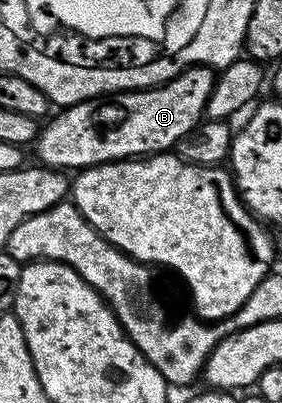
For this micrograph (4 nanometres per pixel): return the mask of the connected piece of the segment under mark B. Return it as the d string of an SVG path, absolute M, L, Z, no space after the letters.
M192 68L176 73L159 86L159 92L157 86L151 86L148 90L124 90L122 94L78 102L60 109L59 115L55 119L52 117L46 123L48 126L44 125L40 129L33 150L39 153L38 161L44 167L64 172L78 172L88 166L99 166L102 162L121 162L128 158L162 154L170 151L193 127L199 125L207 108L208 91L211 90L212 83L213 74L210 69Z

